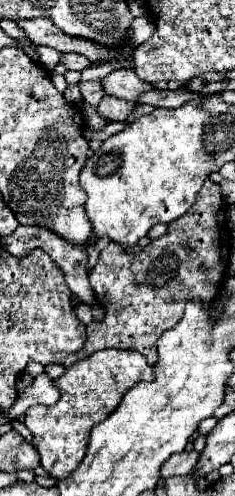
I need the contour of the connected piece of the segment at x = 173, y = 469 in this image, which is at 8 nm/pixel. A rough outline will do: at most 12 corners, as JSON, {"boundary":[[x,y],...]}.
{"boundary":[[195,449],[175,453],[161,465],[161,479],[189,475],[199,461]]}

